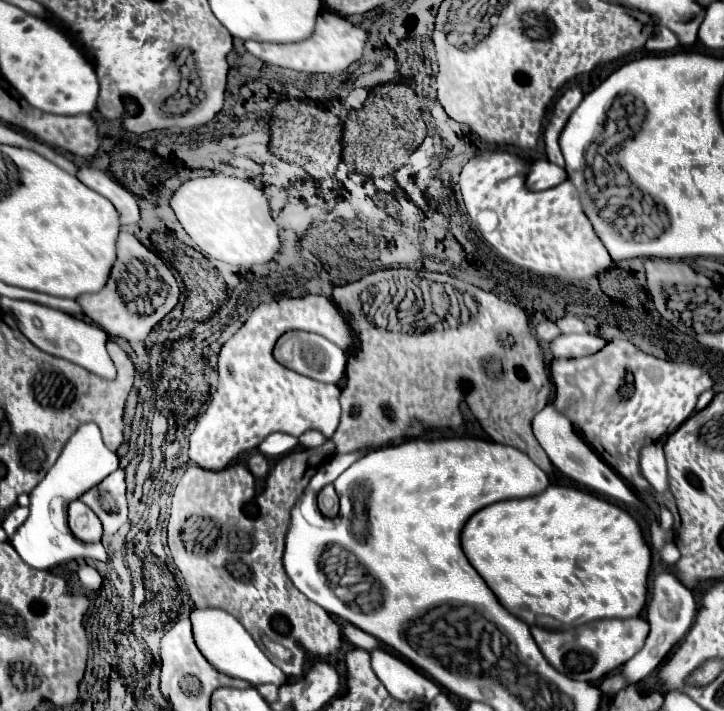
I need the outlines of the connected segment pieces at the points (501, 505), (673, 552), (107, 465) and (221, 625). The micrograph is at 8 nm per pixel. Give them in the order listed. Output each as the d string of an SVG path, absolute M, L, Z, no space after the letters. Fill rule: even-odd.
M548 486L530 498L494 502L468 518L460 534L460 544L502 608L528 626L550 630L552 618L562 626L576 626L598 618L632 618L640 614L646 602L650 548L642 538L640 526L628 512L590 492ZM586 572L598 572L600 580L586 580Z
M668 540L668 542L658 550L658 554L660 554L660 562L662 562L664 566L674 566L674 564L680 560L680 550L678 550L678 546L676 546L672 540Z
M96 424L80 426L64 446L56 464L48 470L48 474L38 484L38 488L32 490L30 516L12 536L12 546L22 556L22 560L38 570L50 570L58 564L66 564L70 560L78 560L86 556L106 562L108 556L102 544L88 544L86 548L86 544L70 532L66 522L66 510L72 500L76 500L80 494L100 484L114 470L118 470L118 456L104 446L100 428Z
M208 608L208 610L192 610L192 634L198 650L204 654L204 658L222 674L230 678L246 680L252 688L258 688L262 684L276 684L282 686L286 682L284 672L274 666L266 654L258 648L258 644L252 640L248 630L228 612Z

